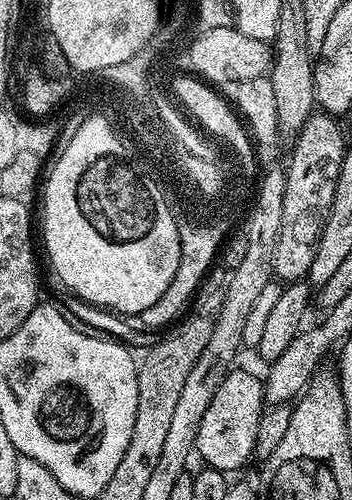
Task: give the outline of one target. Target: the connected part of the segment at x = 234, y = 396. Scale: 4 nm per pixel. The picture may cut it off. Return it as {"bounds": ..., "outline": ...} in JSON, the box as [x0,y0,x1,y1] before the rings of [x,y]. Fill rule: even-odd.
{"bounds":[194,368,264,471],"outline":[[[231,368],[224,383],[216,391],[204,419],[200,419],[200,431],[196,435],[194,448],[197,456],[202,456],[211,469],[231,471],[246,465],[254,457],[256,433],[264,412],[264,381],[261,376],[246,369]]]}

